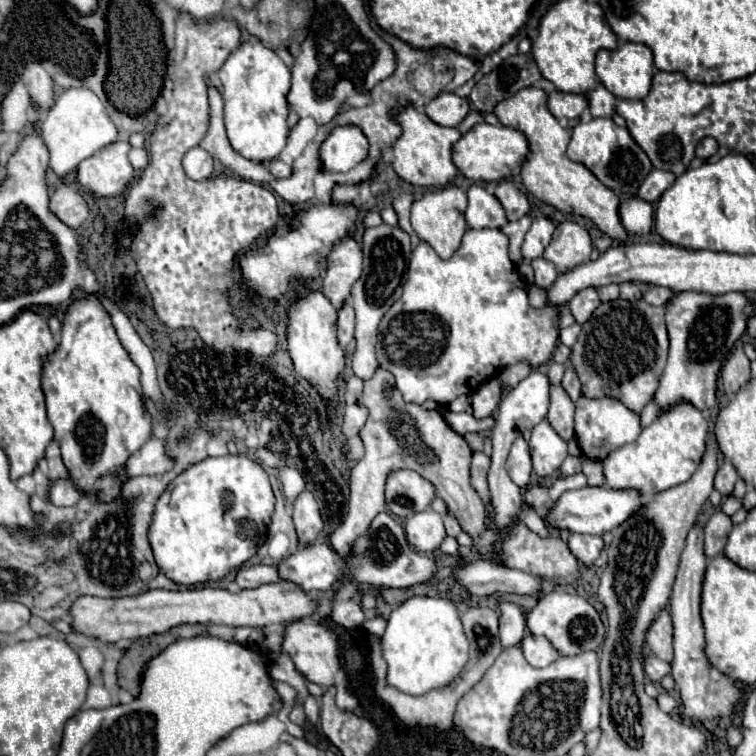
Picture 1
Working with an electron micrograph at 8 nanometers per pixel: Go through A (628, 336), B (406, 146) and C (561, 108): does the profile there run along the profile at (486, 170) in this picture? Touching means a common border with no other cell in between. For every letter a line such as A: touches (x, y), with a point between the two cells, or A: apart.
A: apart
B: touches (451, 154)
C: apart

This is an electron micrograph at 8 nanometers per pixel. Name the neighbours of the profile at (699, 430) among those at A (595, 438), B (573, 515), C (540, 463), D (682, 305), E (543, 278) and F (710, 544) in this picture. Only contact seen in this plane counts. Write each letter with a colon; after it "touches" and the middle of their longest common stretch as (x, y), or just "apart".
A: touches (624, 444)
B: touches (625, 488)
C: apart
D: touches (684, 400)
E: apart
F: apart

